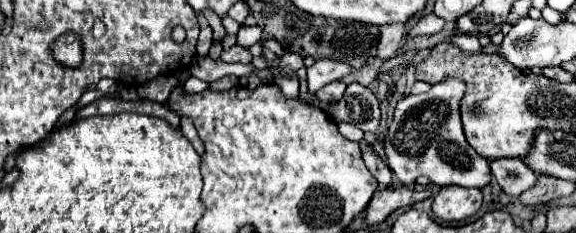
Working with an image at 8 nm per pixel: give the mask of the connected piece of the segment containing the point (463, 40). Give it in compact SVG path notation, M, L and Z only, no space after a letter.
M455 34L453 36L453 42L467 54L481 54L483 52L483 46L479 44L477 36L475 34Z

